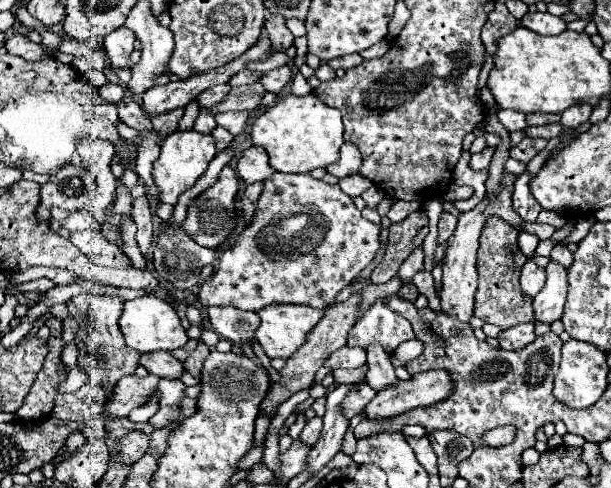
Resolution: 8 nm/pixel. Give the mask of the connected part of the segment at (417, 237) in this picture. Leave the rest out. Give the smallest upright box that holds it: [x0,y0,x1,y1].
[371,210,429,284]

